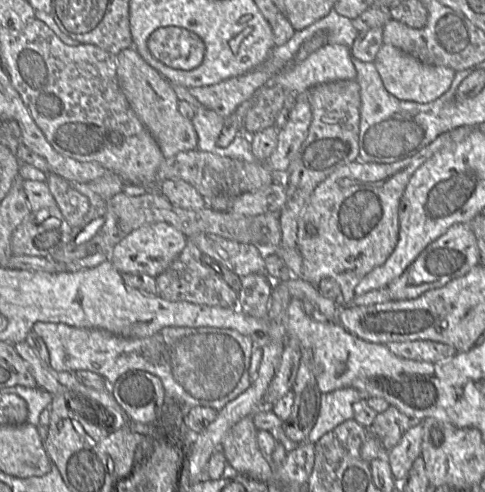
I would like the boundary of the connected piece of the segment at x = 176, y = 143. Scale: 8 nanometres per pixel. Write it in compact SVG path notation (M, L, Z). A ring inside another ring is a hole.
M127 48L116 55L118 84L138 118L157 141L165 158L179 152L197 149L198 136L192 121L184 118L178 110L179 99L171 84L133 48Z

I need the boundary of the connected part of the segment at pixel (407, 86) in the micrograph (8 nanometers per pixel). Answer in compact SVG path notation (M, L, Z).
M382 44L374 61L385 89L400 100L427 103L442 96L451 86L456 71L446 66L423 64L390 44Z

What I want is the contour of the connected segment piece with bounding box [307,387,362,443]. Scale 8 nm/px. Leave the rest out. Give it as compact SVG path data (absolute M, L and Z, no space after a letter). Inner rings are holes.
M350 387L322 393L319 415L307 442L315 443L341 423L353 419L353 405L360 400L359 391Z

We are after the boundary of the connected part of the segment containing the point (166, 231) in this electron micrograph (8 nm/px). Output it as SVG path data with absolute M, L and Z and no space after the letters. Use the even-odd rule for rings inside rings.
M166 222L145 224L114 247L110 260L121 273L145 273L156 277L179 256L187 242L188 237L185 234Z

